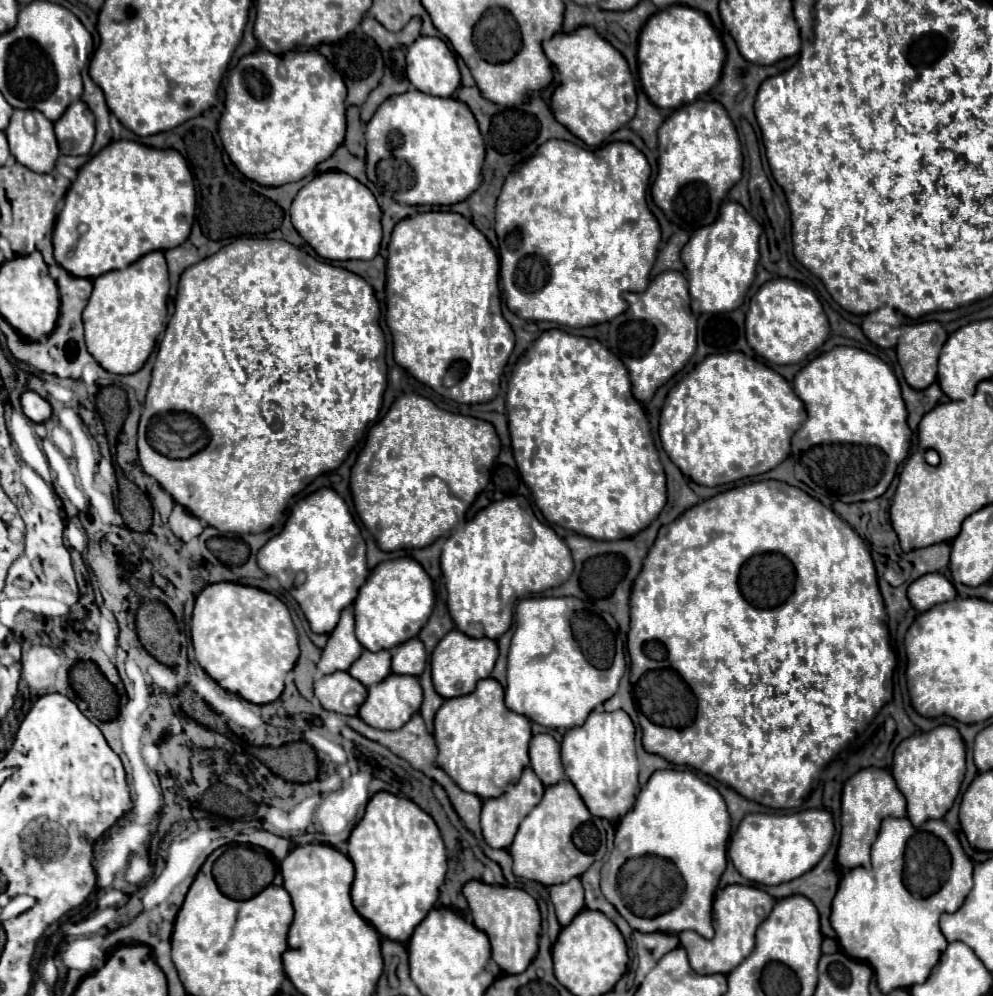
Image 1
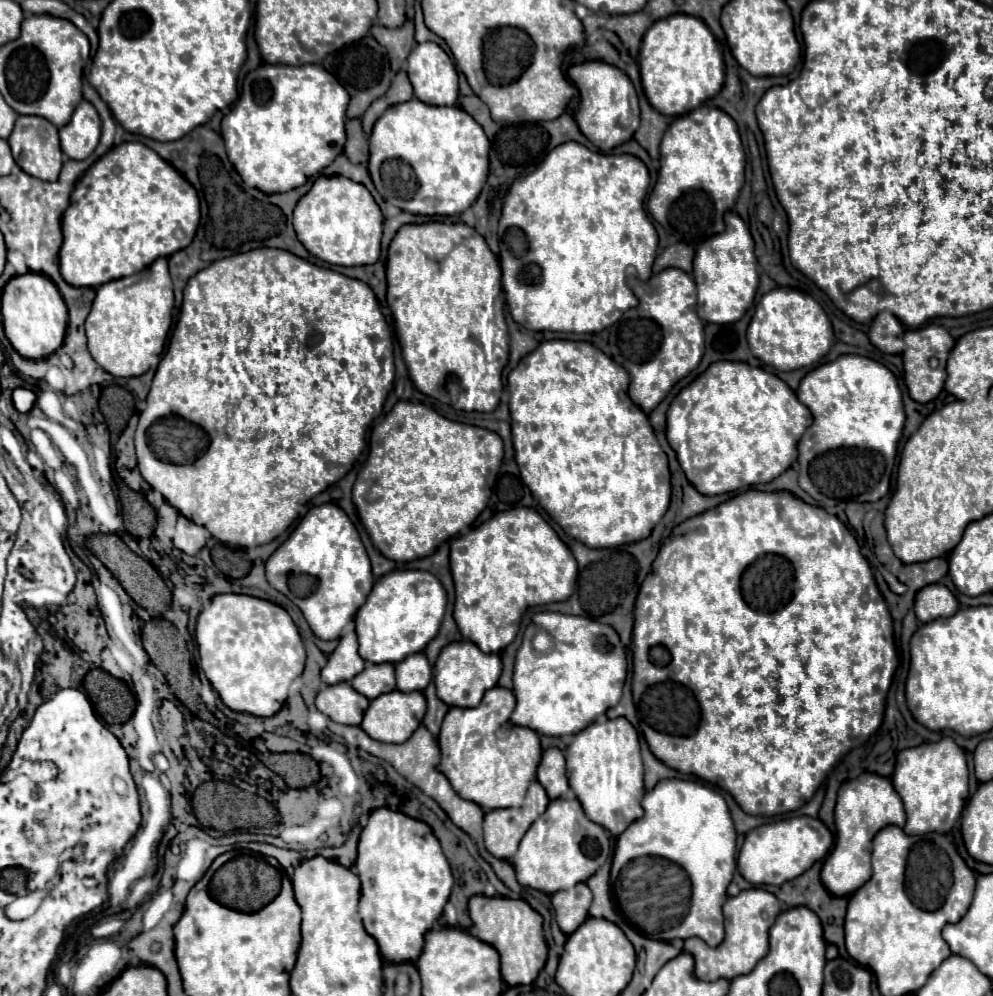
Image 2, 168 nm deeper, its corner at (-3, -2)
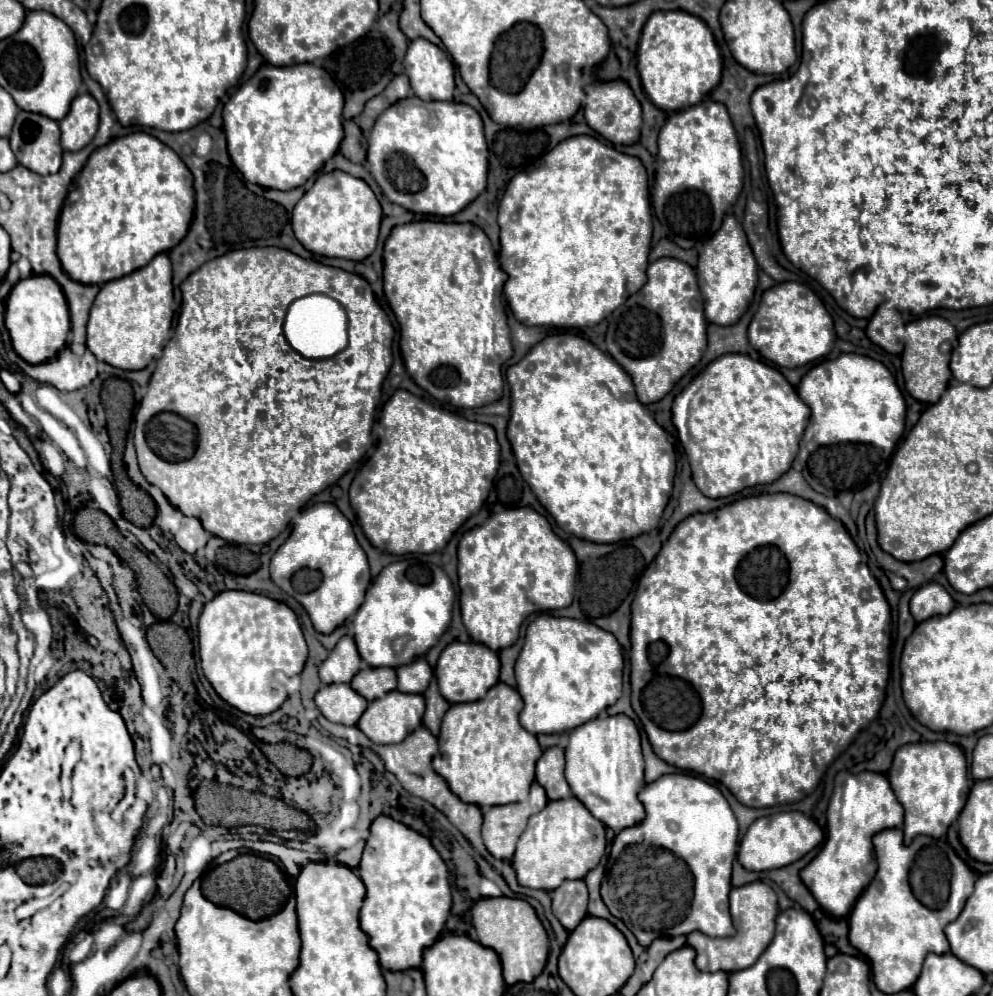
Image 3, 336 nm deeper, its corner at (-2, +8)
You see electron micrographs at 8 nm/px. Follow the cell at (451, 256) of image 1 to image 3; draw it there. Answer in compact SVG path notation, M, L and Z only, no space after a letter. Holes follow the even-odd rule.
M421 220L421 222L409 222L409 224L401 224L395 226L391 230L391 234L385 242L385 252L383 252L383 262L385 262L385 270L383 270L383 288L385 288L385 296L387 302L401 326L401 354L403 354L403 362L405 368L409 372L409 376L425 390L429 392L433 398L441 400L441 402L449 402L457 408L479 408L485 404L491 404L495 400L499 400L503 396L504 377L502 366L505 360L509 360L513 354L513 346L511 342L510 330L507 323L505 308L502 305L503 286L507 280L507 274L501 270L499 260L496 253L491 248L489 238L485 236L485 232L475 226L475 224L457 224L457 222L431 222L431 220Z

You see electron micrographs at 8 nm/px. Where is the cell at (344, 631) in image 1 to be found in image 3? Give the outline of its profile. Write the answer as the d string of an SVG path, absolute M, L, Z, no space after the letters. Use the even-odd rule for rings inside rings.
M343 636L335 650L331 650L329 658L319 666L319 678L323 684L339 684L351 682L351 678L361 670L359 652L351 636Z

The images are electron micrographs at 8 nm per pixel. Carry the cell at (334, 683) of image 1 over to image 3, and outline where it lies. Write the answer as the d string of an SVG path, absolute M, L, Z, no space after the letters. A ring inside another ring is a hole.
M349 684L323 686L315 696L315 704L329 722L345 726L355 726L367 708L367 700L363 700Z

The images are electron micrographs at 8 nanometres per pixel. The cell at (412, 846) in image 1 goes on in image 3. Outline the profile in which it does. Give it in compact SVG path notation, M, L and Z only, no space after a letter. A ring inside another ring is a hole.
M379 816L371 824L359 876L367 888L361 908L361 930L379 954L379 964L391 972L419 968L423 952L441 936L451 910L449 870L439 852L425 836L389 816Z

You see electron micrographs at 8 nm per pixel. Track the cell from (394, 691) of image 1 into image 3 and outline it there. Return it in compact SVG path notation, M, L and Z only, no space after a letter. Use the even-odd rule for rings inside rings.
M395 690L387 692L383 700L369 702L357 726L375 744L399 744L421 726L423 712L423 696L407 696Z

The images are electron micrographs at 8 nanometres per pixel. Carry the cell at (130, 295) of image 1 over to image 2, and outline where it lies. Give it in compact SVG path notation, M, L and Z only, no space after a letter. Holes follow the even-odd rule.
M158 258L152 266L118 280L110 280L96 288L92 310L86 318L88 350L100 368L112 376L142 376L154 358L164 350L171 330L174 294L166 258Z

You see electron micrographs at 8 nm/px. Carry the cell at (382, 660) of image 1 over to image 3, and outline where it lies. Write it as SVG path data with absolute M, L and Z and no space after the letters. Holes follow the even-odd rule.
M365 666L363 672L355 674L355 680L351 680L351 688L371 702L397 688L397 674L393 668L367 668Z

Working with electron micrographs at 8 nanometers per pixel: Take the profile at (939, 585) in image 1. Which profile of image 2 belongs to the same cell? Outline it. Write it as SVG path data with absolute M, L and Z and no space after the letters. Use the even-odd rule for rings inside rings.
M928 584L916 594L914 612L920 622L932 622L958 610L956 596L944 584Z

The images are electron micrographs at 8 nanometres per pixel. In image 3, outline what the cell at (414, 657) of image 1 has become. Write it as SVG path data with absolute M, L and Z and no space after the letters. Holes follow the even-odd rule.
M415 660L415 664L407 664L403 668L397 668L397 680L399 680L399 692L405 694L423 694L429 686L433 672L427 664L427 660Z

